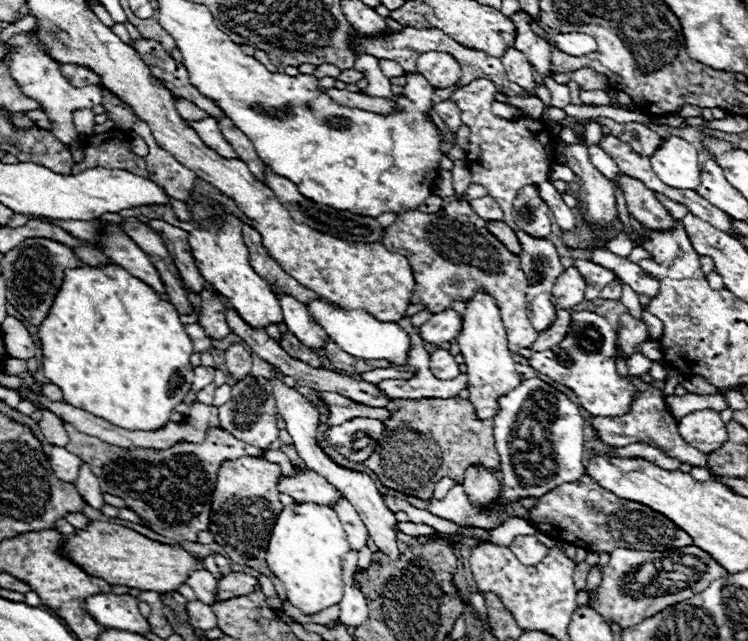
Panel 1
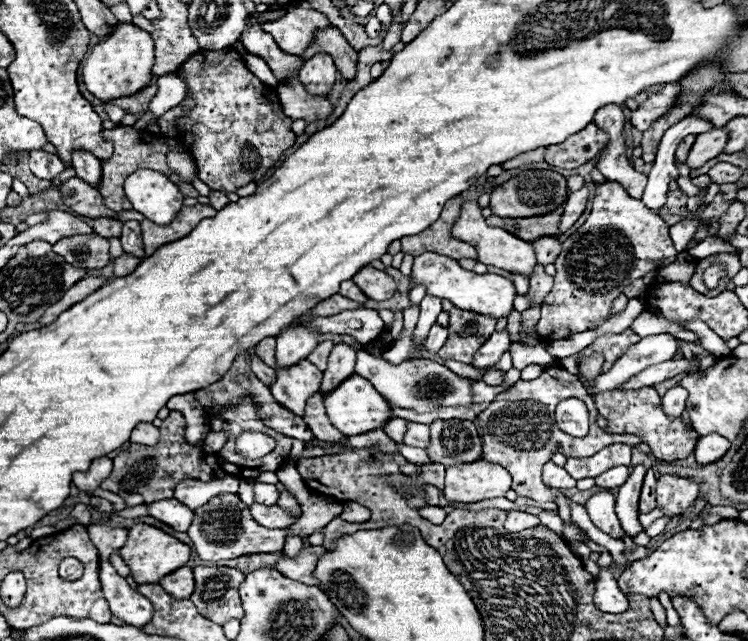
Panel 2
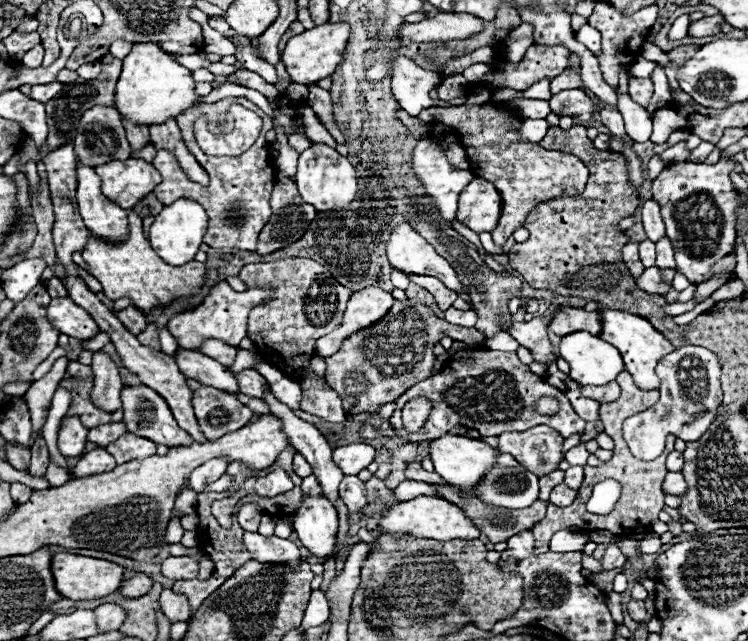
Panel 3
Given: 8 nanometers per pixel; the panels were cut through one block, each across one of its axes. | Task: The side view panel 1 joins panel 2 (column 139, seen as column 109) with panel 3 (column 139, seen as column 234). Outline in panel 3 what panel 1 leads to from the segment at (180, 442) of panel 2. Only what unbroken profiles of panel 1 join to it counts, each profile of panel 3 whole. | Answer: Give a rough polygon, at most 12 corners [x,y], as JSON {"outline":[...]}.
{"outline":[[124,434],[106,450],[124,464],[156,454],[156,444]]}

